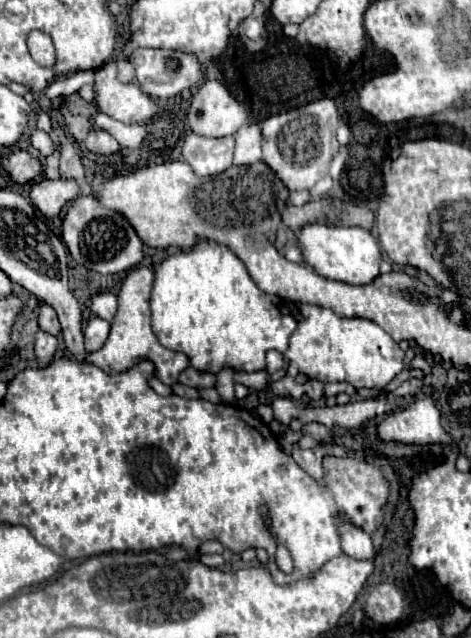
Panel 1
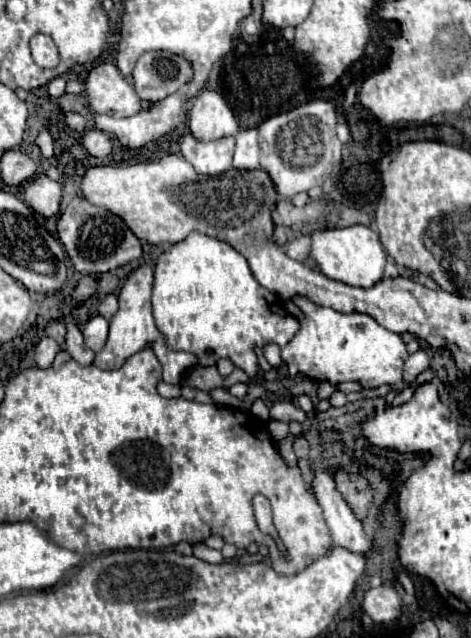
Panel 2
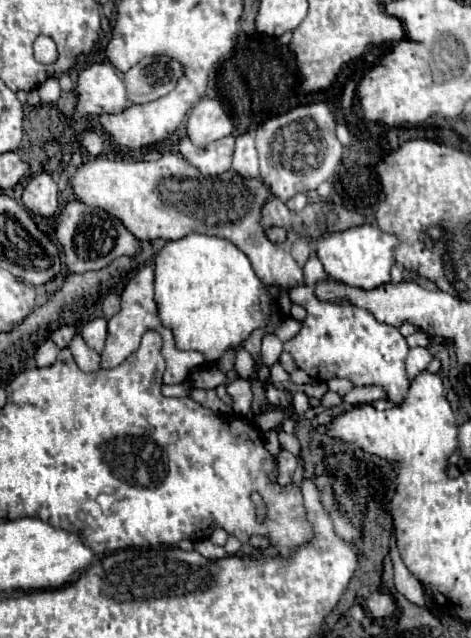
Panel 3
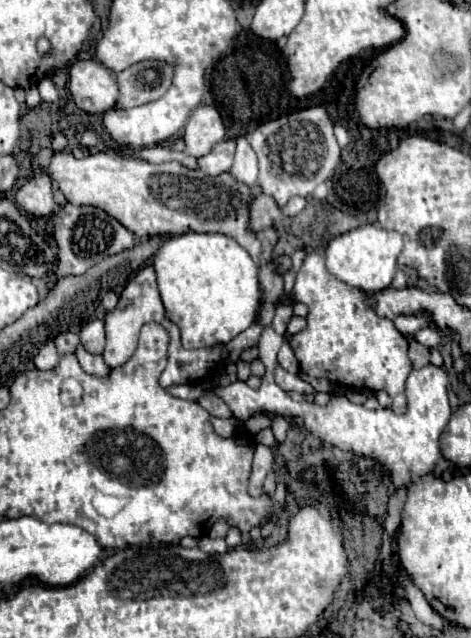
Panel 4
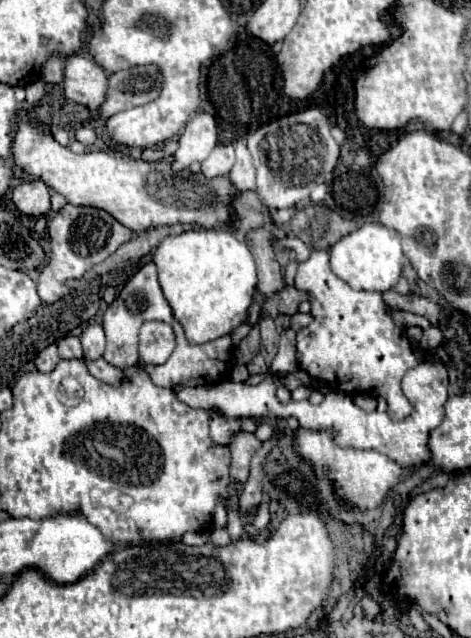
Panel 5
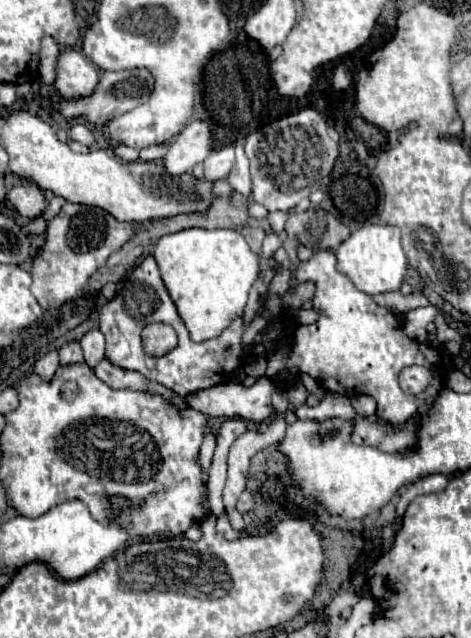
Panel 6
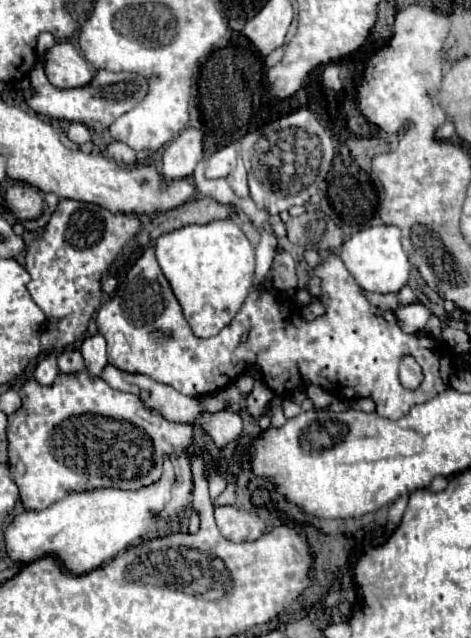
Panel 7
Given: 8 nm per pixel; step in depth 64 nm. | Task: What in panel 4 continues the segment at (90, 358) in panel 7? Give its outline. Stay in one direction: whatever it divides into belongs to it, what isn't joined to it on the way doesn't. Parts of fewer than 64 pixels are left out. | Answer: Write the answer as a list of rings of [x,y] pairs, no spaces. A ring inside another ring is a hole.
[[[94,320],[86,324],[80,332],[80,342],[90,350],[92,354],[102,354],[104,352],[104,322]]]

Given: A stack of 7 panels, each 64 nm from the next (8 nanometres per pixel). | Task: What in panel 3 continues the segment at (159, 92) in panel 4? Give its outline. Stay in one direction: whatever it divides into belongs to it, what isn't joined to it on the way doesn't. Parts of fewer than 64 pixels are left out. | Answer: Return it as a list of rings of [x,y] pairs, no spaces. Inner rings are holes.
[[[146,56],[124,74],[126,90],[134,104],[158,100],[172,92],[184,68],[170,56]]]

